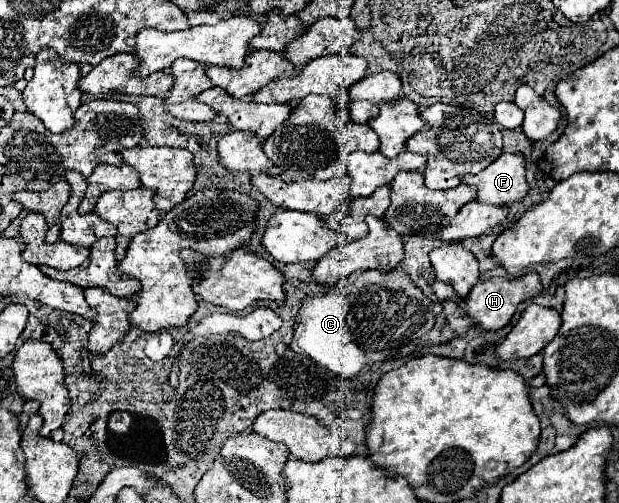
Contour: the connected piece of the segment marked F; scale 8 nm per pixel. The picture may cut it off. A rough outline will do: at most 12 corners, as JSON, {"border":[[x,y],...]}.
{"border":[[501,153],[463,183],[481,203],[521,201],[529,183],[525,155]]}

